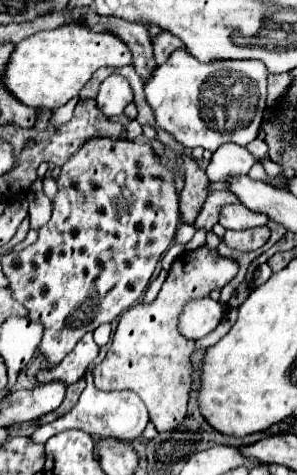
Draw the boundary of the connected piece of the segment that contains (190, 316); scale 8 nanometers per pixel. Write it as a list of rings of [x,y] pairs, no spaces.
[[[205,297],[201,301],[191,301],[179,317],[179,329],[189,339],[201,339],[209,335],[225,317],[229,305]]]

